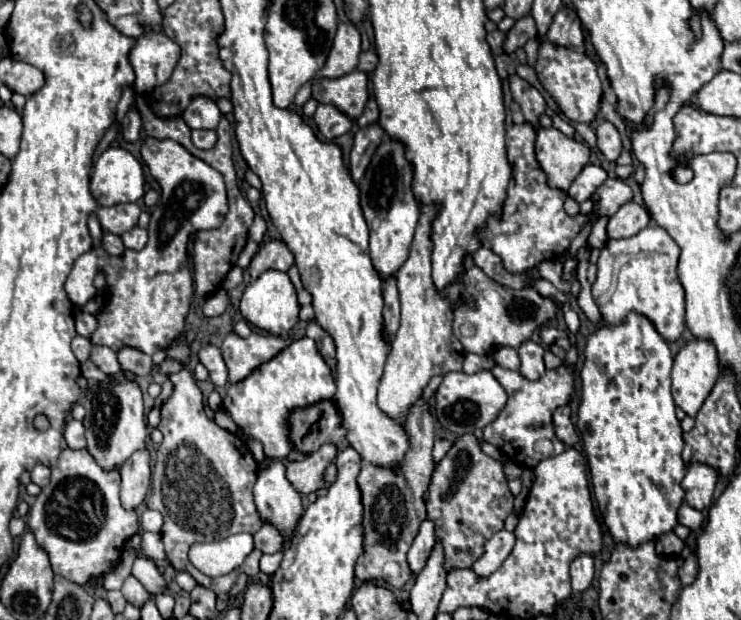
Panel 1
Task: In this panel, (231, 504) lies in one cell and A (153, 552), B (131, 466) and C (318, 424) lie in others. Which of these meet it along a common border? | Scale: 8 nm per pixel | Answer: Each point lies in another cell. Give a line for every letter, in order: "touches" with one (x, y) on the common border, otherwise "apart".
A: touches (162, 541)
B: touches (150, 481)
C: apart

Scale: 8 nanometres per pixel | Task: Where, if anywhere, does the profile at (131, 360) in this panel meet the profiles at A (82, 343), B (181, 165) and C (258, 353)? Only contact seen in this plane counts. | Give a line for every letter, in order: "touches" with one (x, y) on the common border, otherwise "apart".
A: apart
B: touches (137, 350)
C: apart

